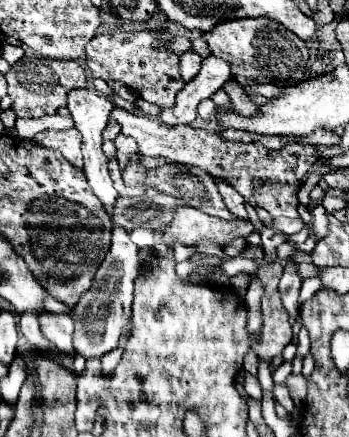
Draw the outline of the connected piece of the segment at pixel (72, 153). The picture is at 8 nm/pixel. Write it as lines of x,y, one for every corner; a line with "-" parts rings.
69,128
63,132
47,130
41,134
35,134
33,140
41,146
47,146
51,150
57,150
63,154
75,168
83,170
83,156
81,156
81,132
77,128

